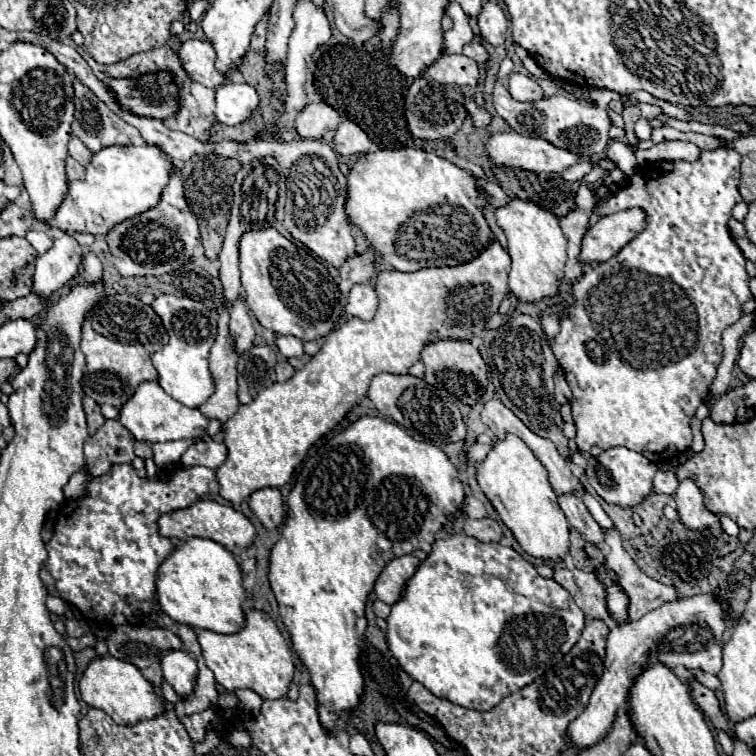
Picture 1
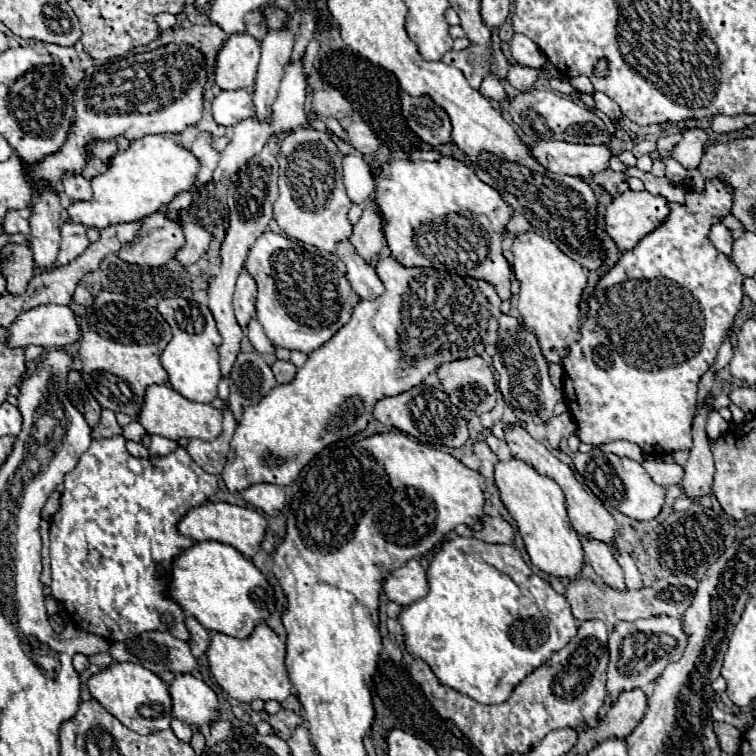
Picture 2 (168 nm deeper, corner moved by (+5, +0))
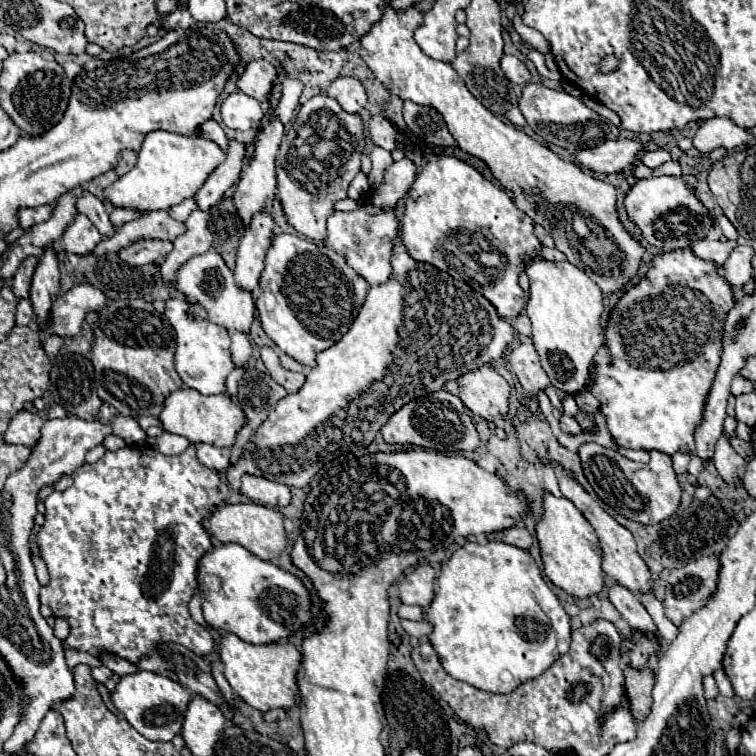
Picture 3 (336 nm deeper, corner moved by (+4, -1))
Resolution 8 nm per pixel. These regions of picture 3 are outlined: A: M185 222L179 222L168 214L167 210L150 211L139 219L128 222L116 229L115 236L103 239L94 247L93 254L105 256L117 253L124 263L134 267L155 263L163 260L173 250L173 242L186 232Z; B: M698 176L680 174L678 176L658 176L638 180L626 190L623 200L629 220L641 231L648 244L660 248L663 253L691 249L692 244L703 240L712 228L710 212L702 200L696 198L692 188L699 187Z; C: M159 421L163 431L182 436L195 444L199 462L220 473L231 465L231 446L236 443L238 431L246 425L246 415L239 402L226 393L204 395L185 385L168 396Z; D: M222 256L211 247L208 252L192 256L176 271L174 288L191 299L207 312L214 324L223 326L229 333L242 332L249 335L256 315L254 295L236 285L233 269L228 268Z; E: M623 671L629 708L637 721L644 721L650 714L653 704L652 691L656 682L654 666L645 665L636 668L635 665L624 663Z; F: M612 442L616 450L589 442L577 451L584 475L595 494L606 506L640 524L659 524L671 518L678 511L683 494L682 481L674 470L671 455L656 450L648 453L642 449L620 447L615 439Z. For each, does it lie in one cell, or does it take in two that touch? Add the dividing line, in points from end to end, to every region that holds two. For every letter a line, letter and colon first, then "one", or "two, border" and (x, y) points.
A: two, border (172, 242), (157, 238), (139, 238), (116, 252)
B: one
C: two, border (195, 444), (204, 442), (216, 446), (230, 447)
D: one
E: one
F: two, border (616, 449), (626, 457), (638, 462), (646, 462), (649, 459), (649, 453)

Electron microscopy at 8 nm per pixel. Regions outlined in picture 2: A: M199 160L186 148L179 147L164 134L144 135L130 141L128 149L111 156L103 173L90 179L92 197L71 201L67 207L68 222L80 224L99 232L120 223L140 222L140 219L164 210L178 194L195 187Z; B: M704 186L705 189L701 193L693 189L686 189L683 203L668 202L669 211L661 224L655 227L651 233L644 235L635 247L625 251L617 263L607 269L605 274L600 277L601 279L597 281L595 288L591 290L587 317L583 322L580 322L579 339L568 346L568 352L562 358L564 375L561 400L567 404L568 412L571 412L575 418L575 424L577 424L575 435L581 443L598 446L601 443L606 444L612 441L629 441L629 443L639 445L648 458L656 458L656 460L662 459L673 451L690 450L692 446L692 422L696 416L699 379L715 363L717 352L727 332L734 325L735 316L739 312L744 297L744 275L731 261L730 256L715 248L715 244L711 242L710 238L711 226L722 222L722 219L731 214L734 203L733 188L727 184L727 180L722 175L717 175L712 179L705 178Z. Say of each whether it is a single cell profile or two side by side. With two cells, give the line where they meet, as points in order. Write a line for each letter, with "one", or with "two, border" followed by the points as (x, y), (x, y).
A: one
B: one

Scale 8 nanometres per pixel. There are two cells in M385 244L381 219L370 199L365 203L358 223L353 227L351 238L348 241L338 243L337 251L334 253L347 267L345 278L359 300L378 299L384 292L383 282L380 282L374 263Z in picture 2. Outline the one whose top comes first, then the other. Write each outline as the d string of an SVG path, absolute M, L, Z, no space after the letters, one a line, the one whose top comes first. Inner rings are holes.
M371 199L365 203L362 216L353 227L348 241L364 261L375 263L377 255L380 254L386 242L379 213Z
M349 241L338 243L334 253L345 266L345 278L359 300L378 299L384 292L383 282L380 282L374 263L367 263L358 255Z

